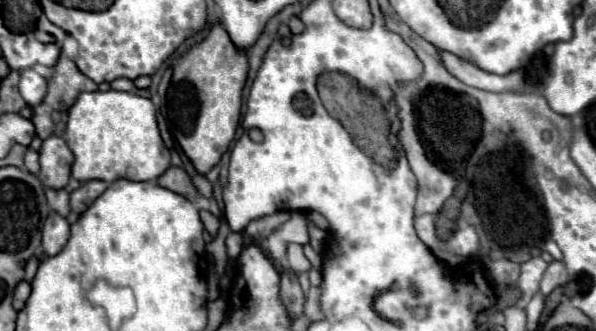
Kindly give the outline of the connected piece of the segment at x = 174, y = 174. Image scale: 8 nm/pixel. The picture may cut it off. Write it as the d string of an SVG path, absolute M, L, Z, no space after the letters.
M170 167L162 177L158 177L156 183L170 189L170 191L174 191L174 193L178 193L178 195L184 195L190 201L196 201L200 197L198 189L190 181L188 173L184 169L180 169L180 167Z

